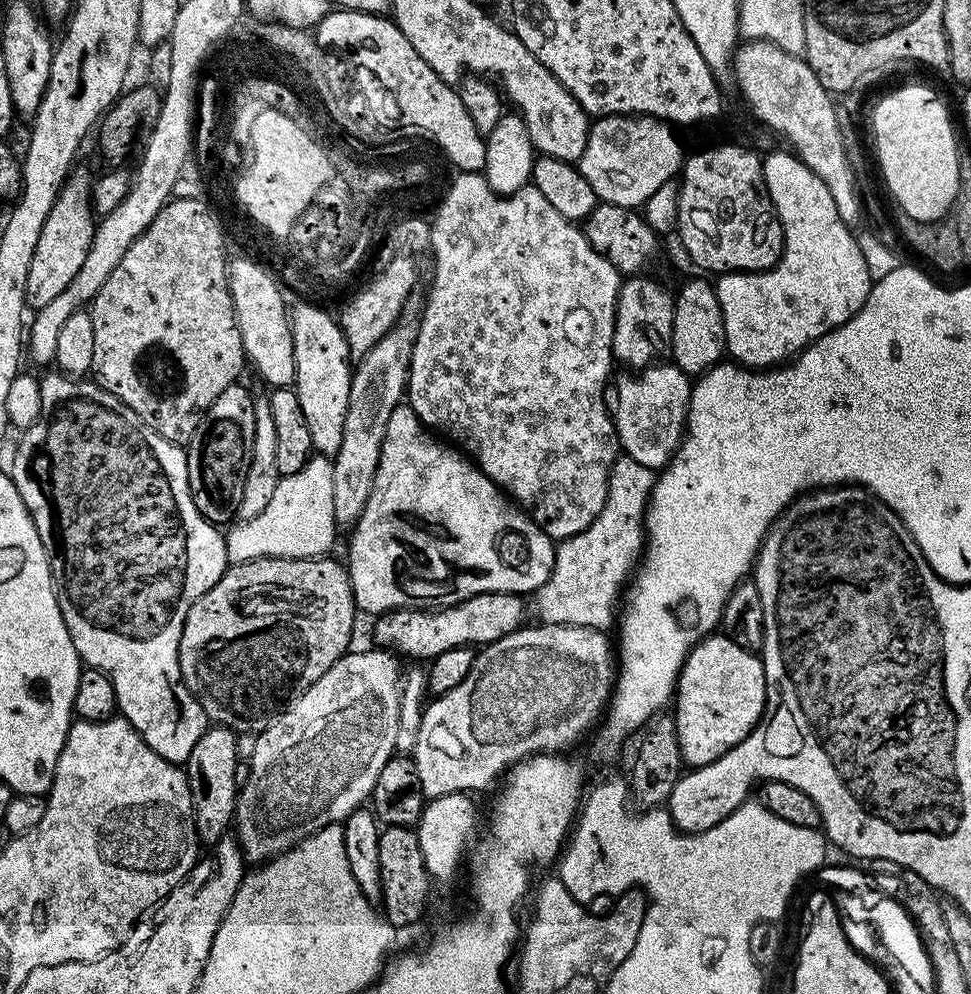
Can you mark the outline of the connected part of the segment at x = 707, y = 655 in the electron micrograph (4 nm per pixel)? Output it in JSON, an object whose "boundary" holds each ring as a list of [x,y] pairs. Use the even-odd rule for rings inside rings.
{"boundary":[[[713,634],[699,640],[684,660],[678,673],[674,693],[674,719],[676,738],[680,747],[680,759],[692,768],[701,768],[726,754],[738,742],[745,740],[760,723],[766,707],[766,682],[764,681],[764,661],[755,651],[738,646],[729,636]]]}

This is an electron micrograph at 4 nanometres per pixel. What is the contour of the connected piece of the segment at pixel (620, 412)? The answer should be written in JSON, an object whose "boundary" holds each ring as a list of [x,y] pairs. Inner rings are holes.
{"boundary":[[[659,364],[643,369],[640,375],[632,374],[632,377],[622,379],[618,384],[618,400],[612,406],[613,428],[619,449],[638,464],[653,470],[663,469],[679,445],[692,385],[689,373],[675,364]]]}

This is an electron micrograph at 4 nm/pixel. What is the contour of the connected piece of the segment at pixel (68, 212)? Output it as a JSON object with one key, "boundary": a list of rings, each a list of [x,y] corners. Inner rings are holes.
{"boundary":[[[73,171],[52,204],[50,214],[42,226],[42,234],[38,234],[38,246],[34,246],[34,258],[30,258],[28,277],[24,283],[24,295],[29,309],[37,310],[46,306],[58,294],[67,290],[70,282],[74,282],[74,278],[82,270],[82,264],[86,262],[86,256],[90,254],[92,239],[96,237],[98,224],[95,219],[92,221],[92,216],[94,217],[94,208],[90,203],[90,178],[88,180],[84,172]]]}

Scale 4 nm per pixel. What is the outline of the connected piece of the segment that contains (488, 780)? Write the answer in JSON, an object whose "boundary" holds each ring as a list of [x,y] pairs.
{"boundary":[[[540,622],[536,626],[519,628],[506,638],[483,645],[475,653],[470,674],[454,690],[427,701],[410,755],[428,800],[455,792],[477,794],[483,788],[491,789],[512,765],[529,756],[563,753],[575,740],[587,737],[601,719],[614,687],[614,648],[608,645],[605,633],[580,625]]]}

